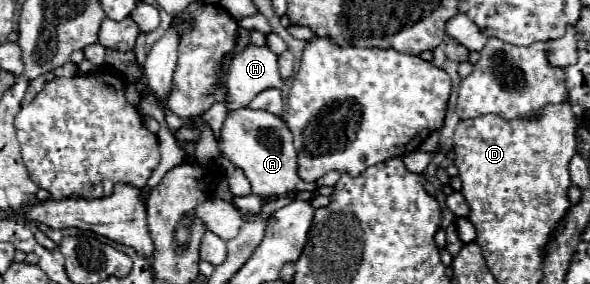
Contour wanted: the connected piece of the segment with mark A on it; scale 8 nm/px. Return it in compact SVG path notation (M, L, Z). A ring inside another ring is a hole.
M238 108L228 112L218 140L220 154L228 158L236 168L242 168L252 184L252 194L262 196L264 202L276 200L290 190L316 190L316 184L306 184L296 174L296 150L292 146L292 134L282 118L264 110Z

